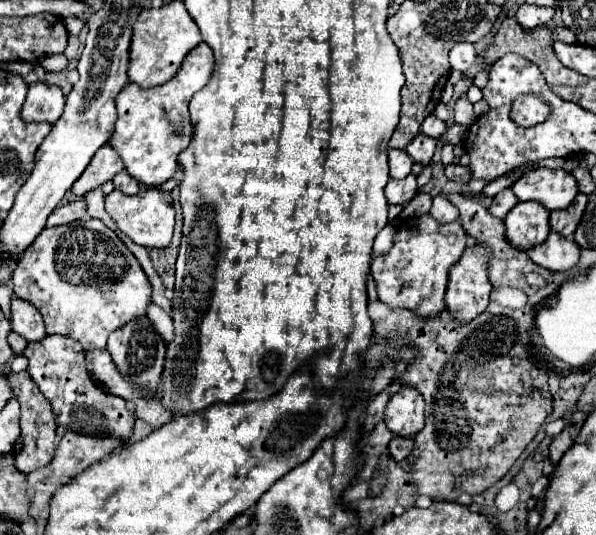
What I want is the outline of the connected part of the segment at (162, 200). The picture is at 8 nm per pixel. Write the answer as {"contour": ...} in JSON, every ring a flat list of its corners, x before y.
{"contour":[[152,189,142,191,138,195,124,195,122,191,112,191,106,197,106,211,116,223,116,227,130,237,136,245,150,247,150,249,164,249,168,247,174,231,174,207,172,207,170,193]]}

